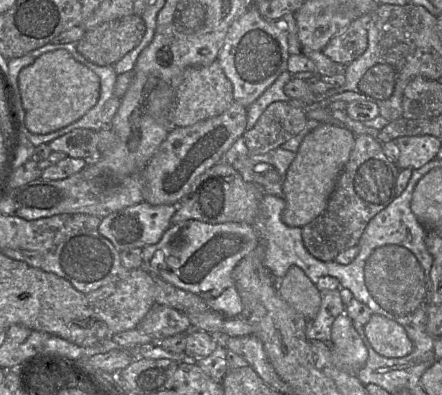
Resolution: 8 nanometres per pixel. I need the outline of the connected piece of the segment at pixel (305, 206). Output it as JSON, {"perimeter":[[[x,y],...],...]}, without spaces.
{"perimeter":[[[326,123],[320,124],[303,138],[283,183],[286,206],[282,212],[282,221],[286,225],[302,228],[326,208],[354,144],[353,132]]]}

